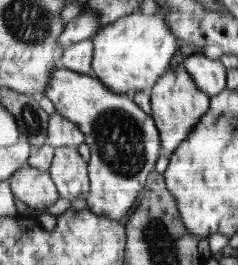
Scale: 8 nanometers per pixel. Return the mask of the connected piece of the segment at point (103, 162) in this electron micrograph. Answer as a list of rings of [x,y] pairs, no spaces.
[[[59,66],[54,69],[53,78],[50,78],[42,96],[47,97],[56,108],[56,113],[70,119],[78,125],[85,136],[85,143],[89,146],[88,176],[90,179],[90,192],[87,195],[87,208],[98,216],[106,216],[112,220],[124,218],[132,213],[137,204],[136,198],[144,188],[154,165],[162,153],[160,134],[151,117],[140,106],[136,105],[132,96],[111,92],[98,78],[72,72]]]

